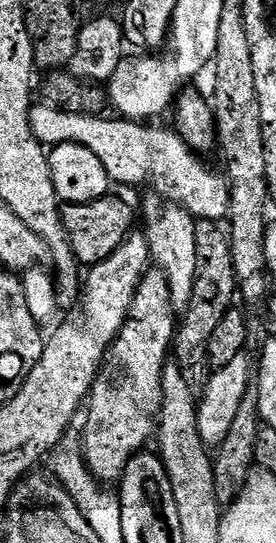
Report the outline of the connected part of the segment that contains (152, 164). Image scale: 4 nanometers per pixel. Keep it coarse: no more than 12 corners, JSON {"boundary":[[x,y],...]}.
{"boundary":[[28,110],[45,147],[92,151],[111,182],[156,181],[193,218],[223,222],[228,182],[171,128]]}

